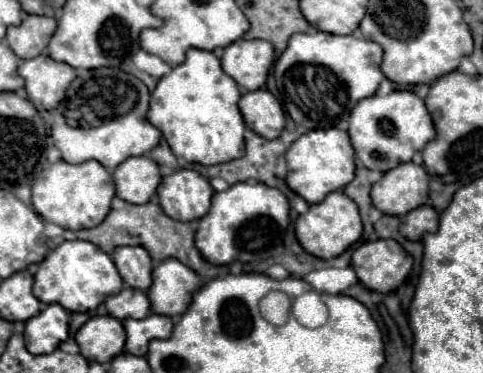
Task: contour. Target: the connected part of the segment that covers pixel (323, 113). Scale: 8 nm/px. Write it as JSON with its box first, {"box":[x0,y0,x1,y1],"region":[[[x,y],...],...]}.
{"box":[274,32,384,130],"region":[[[328,32],[294,34],[274,66],[284,108],[296,124],[308,130],[338,126],[360,100],[376,94],[384,80],[380,70],[382,56],[380,44],[372,40]]]}

